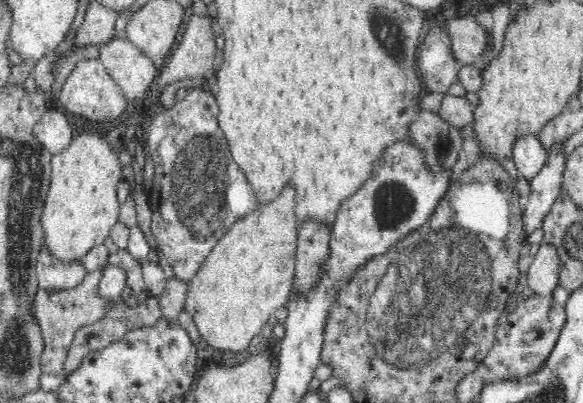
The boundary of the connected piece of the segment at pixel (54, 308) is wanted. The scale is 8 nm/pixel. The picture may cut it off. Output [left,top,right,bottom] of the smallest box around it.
[30,271,108,376]

